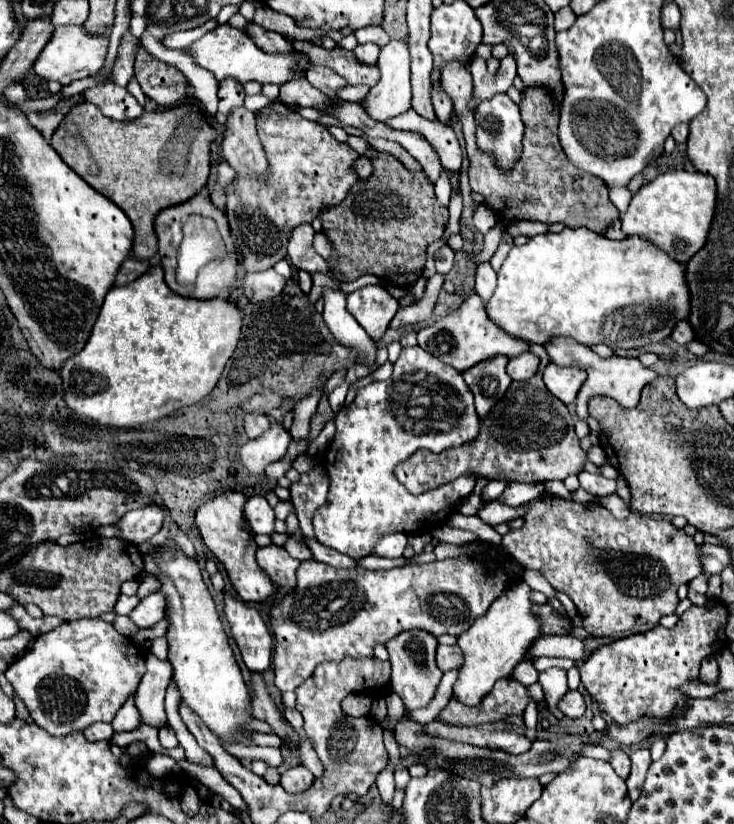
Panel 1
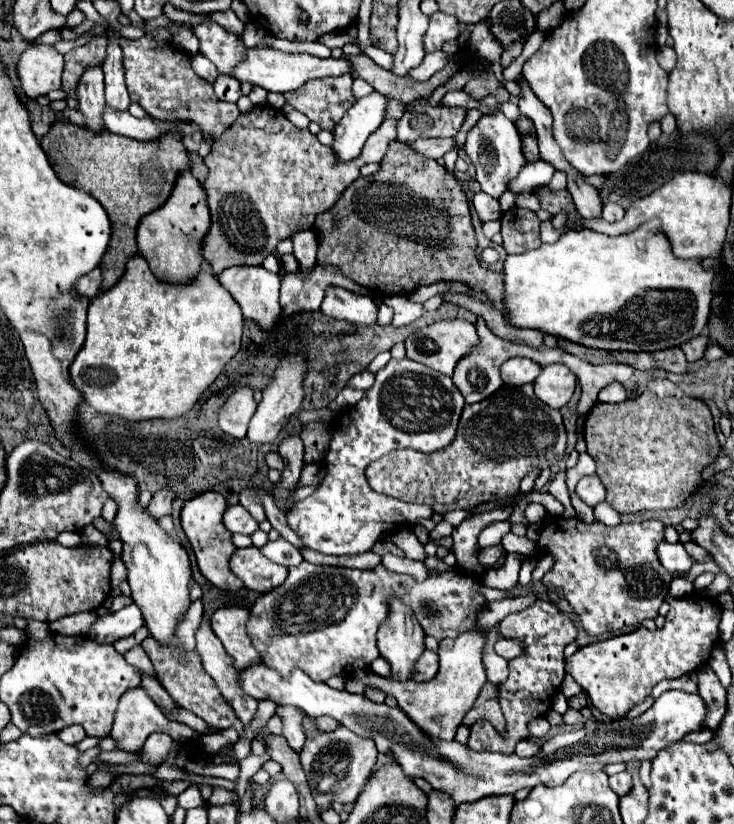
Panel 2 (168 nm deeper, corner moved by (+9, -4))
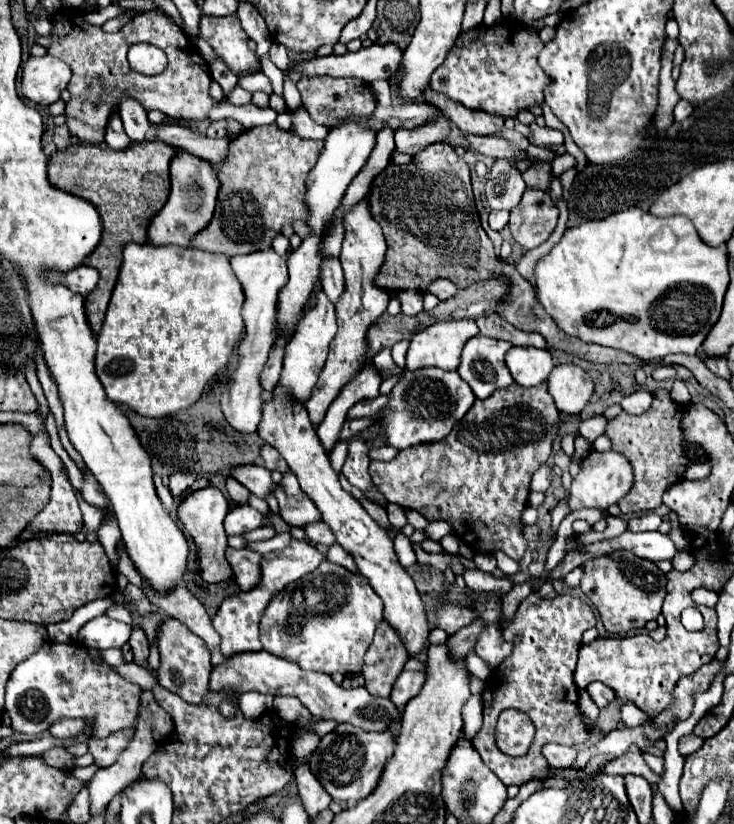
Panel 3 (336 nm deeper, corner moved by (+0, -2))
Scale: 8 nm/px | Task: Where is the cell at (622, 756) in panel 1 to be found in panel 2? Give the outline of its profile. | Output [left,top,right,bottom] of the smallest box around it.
[609,772,631,796]

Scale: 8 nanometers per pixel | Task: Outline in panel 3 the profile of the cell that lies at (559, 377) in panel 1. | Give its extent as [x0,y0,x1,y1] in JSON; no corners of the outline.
[548,364,594,414]

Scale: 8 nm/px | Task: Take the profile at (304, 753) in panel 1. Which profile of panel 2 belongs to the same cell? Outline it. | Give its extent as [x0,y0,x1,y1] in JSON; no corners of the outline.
[277,706,305,752]

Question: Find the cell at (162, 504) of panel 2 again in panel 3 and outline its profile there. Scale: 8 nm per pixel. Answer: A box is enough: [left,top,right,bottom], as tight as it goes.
[170,472,196,496]

